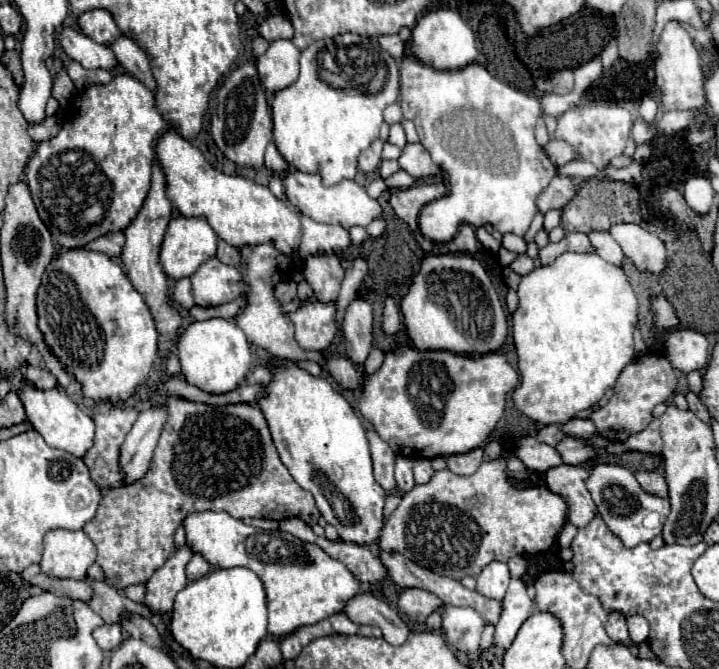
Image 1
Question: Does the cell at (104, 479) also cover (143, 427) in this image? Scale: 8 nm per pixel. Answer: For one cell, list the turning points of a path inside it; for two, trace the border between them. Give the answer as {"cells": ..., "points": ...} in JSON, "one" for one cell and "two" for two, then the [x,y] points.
{"cells":"two","points":[[123,485],[119,467],[120,446],[126,439],[130,428],[138,419],[140,410]]}

